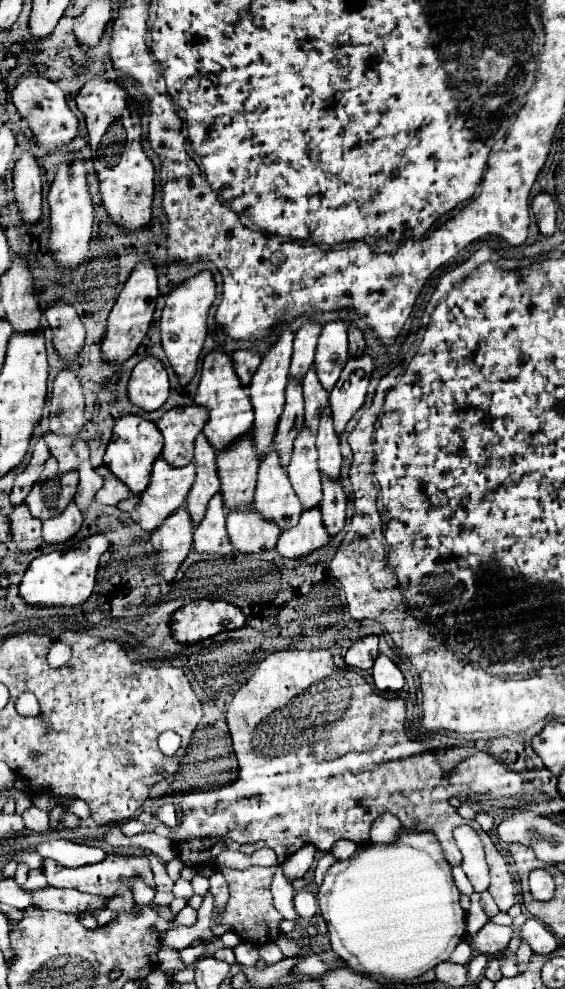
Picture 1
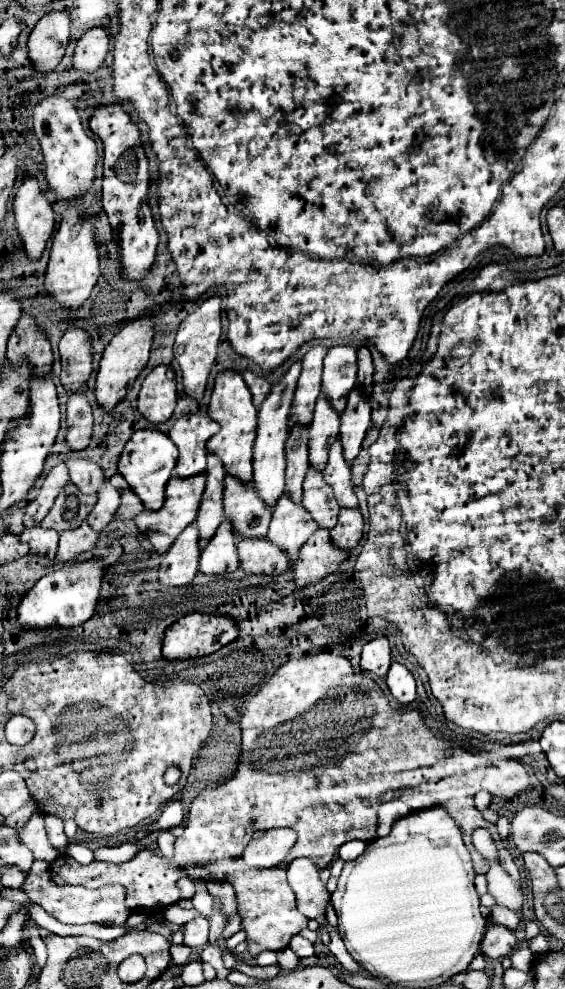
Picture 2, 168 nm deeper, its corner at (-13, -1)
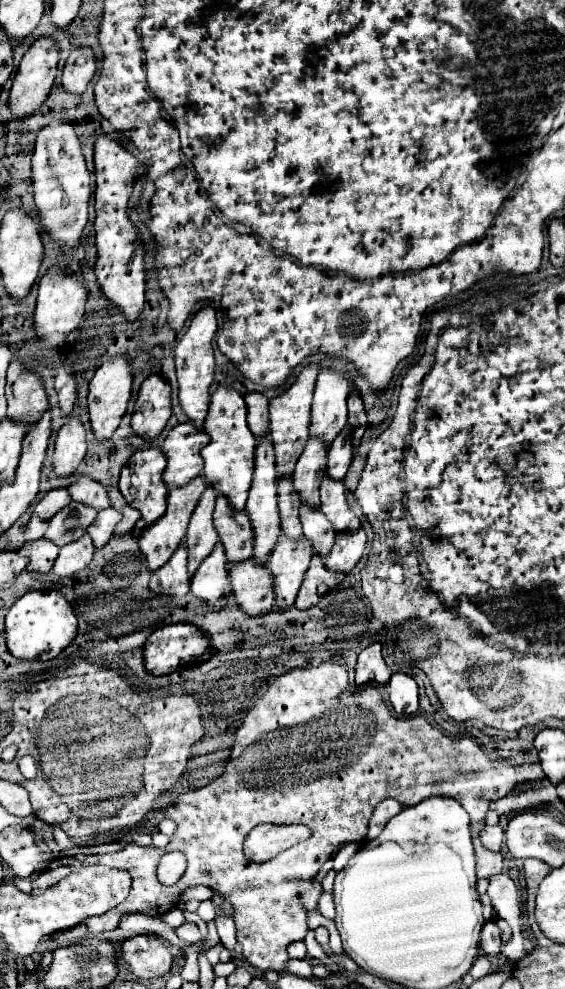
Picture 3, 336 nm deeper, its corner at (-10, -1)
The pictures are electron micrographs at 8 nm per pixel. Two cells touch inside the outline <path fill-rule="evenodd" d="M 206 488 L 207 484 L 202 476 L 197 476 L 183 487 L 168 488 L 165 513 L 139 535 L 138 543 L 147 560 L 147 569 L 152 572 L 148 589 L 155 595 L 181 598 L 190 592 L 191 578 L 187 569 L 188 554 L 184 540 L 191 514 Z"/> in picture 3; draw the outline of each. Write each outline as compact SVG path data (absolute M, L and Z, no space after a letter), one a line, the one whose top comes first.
M197 476L183 487L168 488L165 513L153 525L142 531L138 538L138 543L142 554L147 560L146 566L149 571L153 572L161 569L169 558L174 555L178 547L184 544L191 514L193 514L206 488L207 484L205 484L202 476Z
M181 544L167 563L153 571L148 589L159 596L185 597L190 592L190 575L188 574L188 554Z

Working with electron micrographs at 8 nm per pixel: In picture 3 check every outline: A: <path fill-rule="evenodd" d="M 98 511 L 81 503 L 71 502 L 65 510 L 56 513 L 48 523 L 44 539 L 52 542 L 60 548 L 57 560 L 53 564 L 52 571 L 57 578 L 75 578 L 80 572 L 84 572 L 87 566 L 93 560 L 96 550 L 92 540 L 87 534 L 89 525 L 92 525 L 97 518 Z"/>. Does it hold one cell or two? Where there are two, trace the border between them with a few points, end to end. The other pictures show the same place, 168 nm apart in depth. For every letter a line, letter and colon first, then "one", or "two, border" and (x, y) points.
A: two, border (86, 532), (75, 541), (59, 547)

